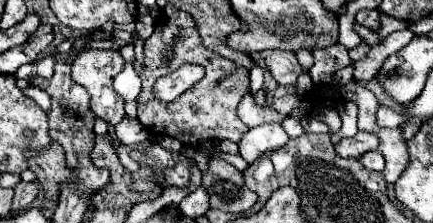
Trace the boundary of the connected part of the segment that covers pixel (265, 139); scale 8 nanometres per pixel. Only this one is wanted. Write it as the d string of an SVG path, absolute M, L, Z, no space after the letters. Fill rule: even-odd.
M260 125L260 127L252 127L248 129L238 147L240 147L240 155L248 161L254 163L258 157L262 157L266 151L272 149L280 149L288 143L288 135L282 129L282 125Z

